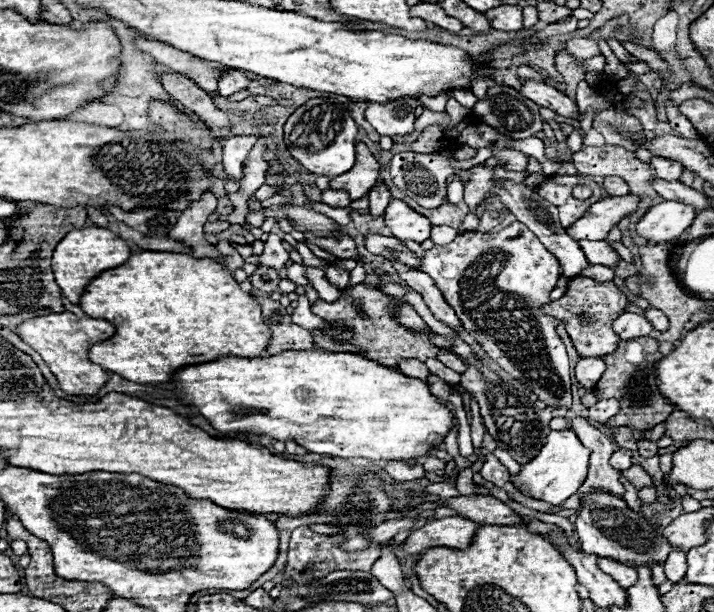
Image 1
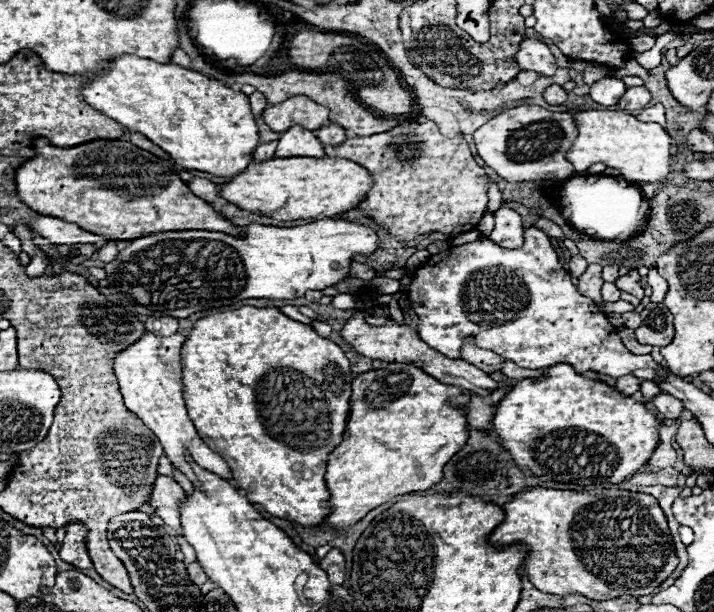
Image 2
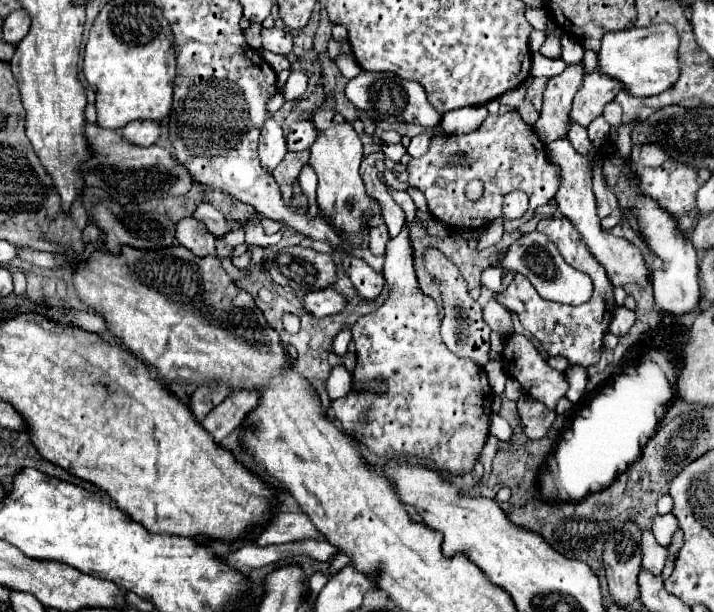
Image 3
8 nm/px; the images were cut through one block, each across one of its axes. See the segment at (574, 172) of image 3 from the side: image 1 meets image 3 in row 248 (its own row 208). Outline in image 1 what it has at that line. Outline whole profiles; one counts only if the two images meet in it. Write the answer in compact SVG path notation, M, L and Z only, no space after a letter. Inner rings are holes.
M634 194L624 198L602 198L588 208L588 214L584 214L580 222L574 222L574 226L568 228L568 234L574 240L604 240L624 216L638 210L638 204L640 198Z

